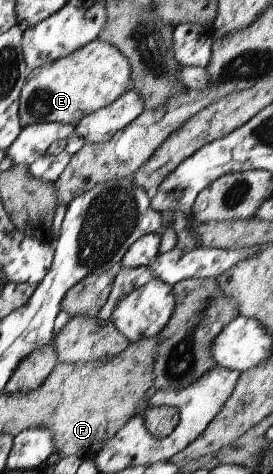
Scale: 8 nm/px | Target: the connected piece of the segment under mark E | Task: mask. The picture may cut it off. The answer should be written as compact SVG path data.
M93 40L70 56L36 69L26 77L20 95L21 124L59 122L76 127L89 114L122 98L132 86L133 68L129 59L116 46Z

